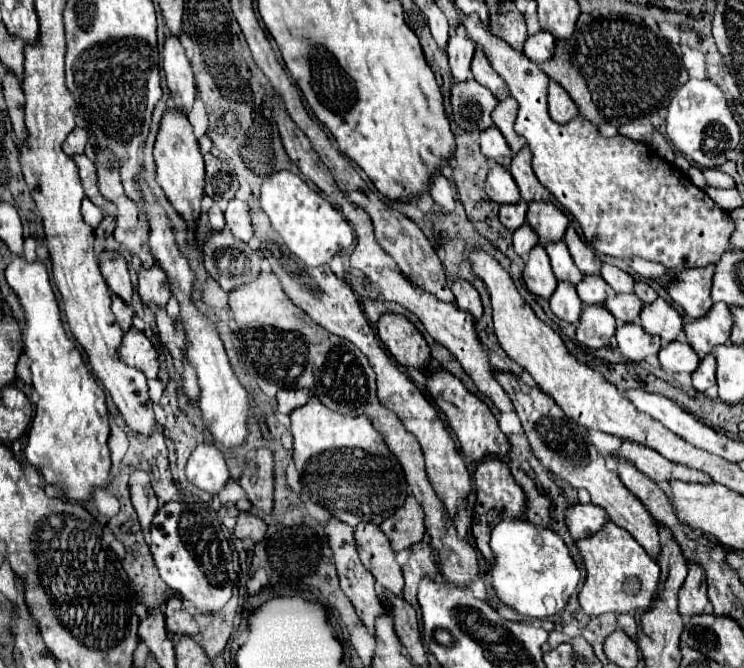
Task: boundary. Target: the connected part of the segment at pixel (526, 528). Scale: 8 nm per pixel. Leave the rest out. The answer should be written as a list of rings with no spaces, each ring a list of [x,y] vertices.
[[[526,518],[500,520],[492,530],[494,552],[492,588],[496,596],[526,618],[548,618],[558,614],[580,582],[580,570],[566,542],[550,528],[534,526]]]

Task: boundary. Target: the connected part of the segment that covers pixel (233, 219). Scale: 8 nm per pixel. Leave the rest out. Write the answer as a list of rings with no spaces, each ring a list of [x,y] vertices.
[[[232,200],[224,212],[226,218],[226,228],[238,238],[248,242],[252,238],[252,226],[250,226],[250,216],[248,216],[248,206],[242,200]]]

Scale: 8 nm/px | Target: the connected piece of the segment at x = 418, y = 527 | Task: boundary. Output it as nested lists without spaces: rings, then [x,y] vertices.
[[[410,496],[402,508],[394,512],[392,518],[382,522],[382,532],[388,536],[392,550],[402,552],[406,548],[412,548],[414,544],[420,544],[426,528],[424,528],[424,510],[422,506]]]

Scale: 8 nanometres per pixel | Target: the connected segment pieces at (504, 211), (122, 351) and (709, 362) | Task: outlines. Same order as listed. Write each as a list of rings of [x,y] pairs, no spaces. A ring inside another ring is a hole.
[[[526,202],[500,206],[500,222],[502,222],[510,232],[518,230],[518,228],[526,222],[526,208],[528,208]]]
[[[130,328],[124,334],[122,344],[118,346],[118,356],[122,358],[122,362],[144,372],[146,378],[156,378],[156,372],[158,372],[156,350],[140,330]]]
[[[708,354],[704,360],[700,360],[700,366],[692,372],[692,384],[698,392],[704,392],[714,382],[716,382],[716,358]]]

